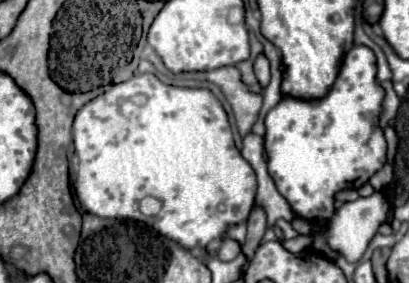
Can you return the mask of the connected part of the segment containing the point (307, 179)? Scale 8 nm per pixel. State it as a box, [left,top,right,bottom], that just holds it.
[266,44,386,228]

